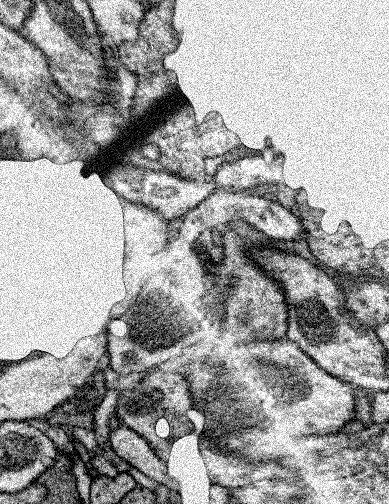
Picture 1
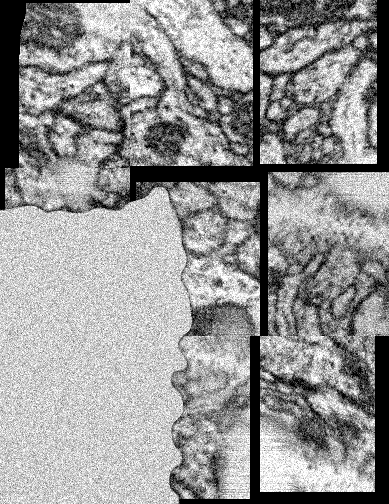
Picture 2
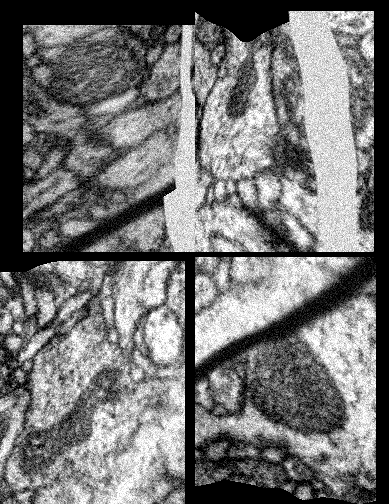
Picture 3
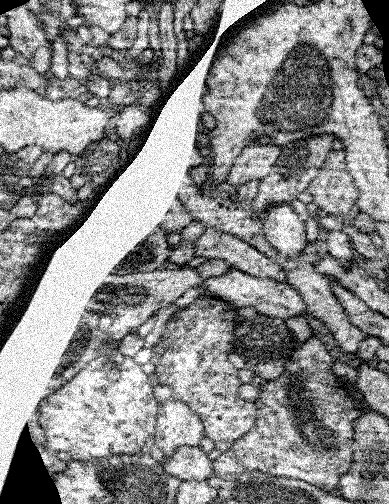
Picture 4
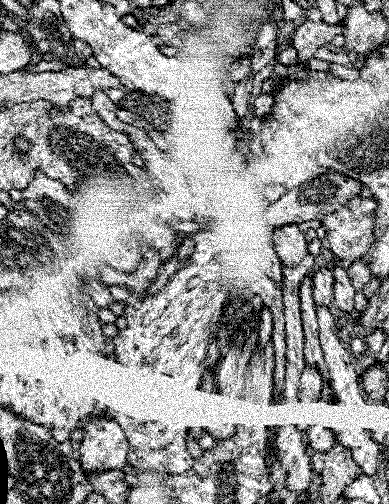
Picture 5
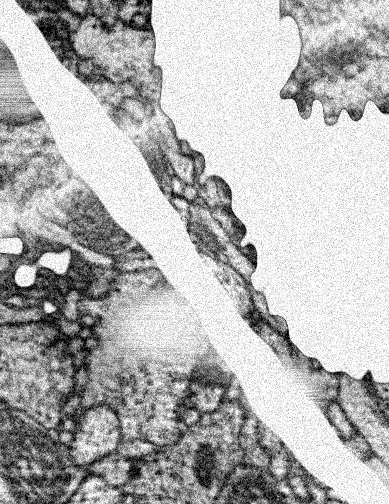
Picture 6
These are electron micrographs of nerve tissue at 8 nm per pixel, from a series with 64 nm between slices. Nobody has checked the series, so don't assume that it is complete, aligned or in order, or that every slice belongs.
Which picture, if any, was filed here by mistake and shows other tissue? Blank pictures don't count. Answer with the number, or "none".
1

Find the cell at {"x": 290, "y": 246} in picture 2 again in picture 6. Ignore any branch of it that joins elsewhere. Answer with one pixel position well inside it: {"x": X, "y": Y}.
{"x": 323, "y": 384}

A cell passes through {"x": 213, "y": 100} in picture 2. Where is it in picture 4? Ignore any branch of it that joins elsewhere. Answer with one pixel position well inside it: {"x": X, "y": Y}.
{"x": 63, "y": 186}

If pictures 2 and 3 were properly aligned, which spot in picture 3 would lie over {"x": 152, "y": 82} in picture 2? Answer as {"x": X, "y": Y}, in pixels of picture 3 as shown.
{"x": 163, "y": 369}

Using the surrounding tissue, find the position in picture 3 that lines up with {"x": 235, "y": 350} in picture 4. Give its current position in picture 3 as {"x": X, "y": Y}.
{"x": 107, "y": 40}

